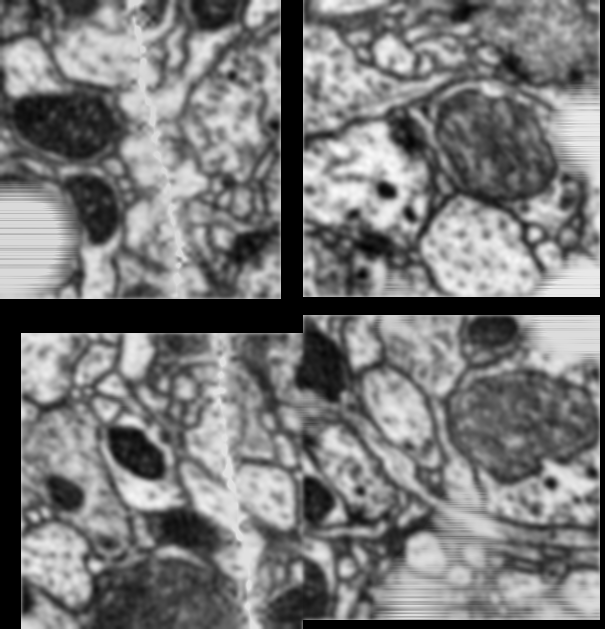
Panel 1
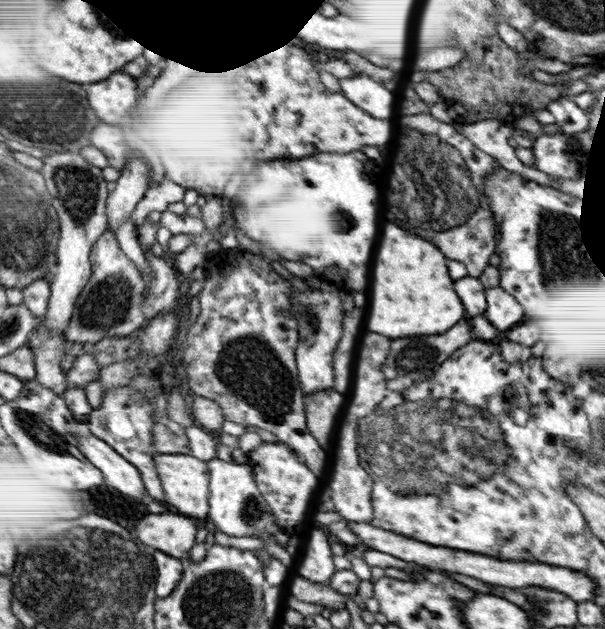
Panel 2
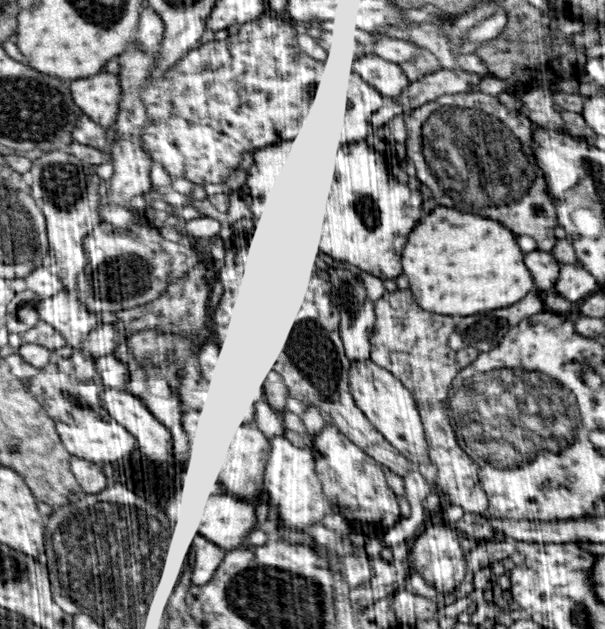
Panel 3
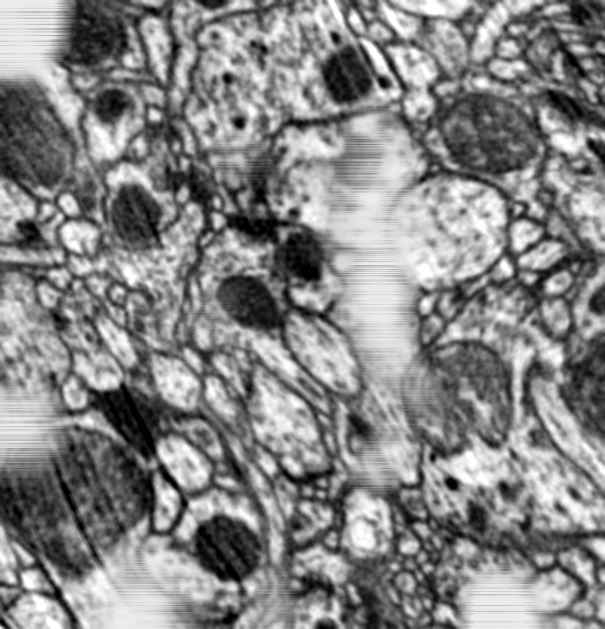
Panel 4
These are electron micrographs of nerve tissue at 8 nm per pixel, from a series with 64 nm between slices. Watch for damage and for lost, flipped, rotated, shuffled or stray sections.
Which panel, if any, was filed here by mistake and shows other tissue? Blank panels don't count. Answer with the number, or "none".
none

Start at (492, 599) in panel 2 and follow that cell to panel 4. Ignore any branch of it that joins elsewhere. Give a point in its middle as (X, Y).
(554, 590)

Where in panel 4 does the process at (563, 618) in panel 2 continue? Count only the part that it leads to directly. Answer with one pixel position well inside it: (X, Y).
(576, 561)

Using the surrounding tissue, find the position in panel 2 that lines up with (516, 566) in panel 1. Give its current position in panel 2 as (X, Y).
(398, 576)

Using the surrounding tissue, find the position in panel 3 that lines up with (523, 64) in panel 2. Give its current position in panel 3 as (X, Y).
(558, 27)

